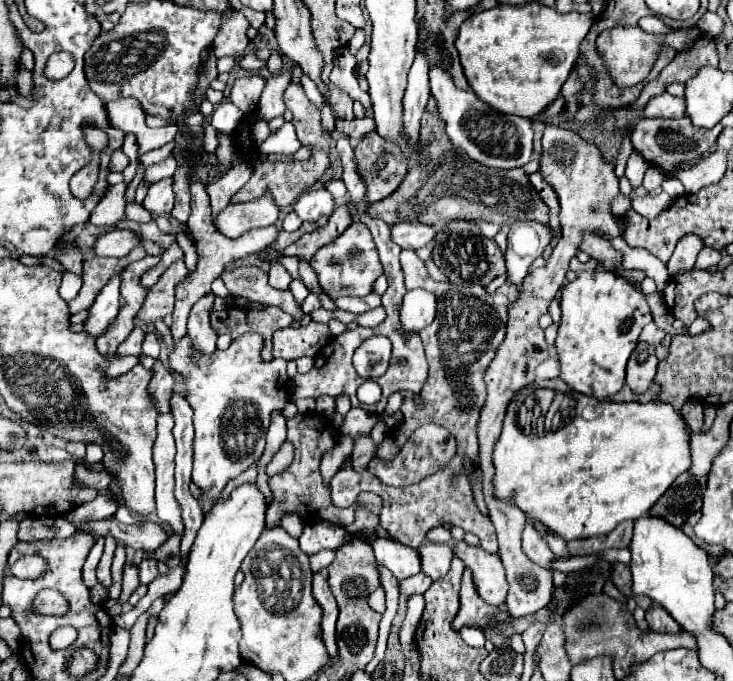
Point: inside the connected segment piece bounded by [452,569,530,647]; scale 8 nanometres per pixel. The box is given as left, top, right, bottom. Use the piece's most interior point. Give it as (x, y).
(498, 626)

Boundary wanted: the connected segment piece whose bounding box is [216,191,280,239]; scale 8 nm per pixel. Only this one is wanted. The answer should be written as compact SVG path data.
M264 193L262 197L248 201L248 203L238 203L238 205L228 205L216 219L216 227L220 233L224 233L230 239L240 237L242 233L254 229L254 227L266 227L274 225L278 221L280 207L276 205L272 193Z

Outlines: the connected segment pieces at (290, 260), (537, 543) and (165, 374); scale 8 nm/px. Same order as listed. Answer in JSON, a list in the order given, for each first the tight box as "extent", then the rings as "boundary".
[{"extent":[278,255,300,279],"boundary":[[[278,255],[278,261],[286,267],[286,271],[294,277],[294,279],[298,279],[300,275],[298,275],[298,257],[286,257],[286,255]]]},{"extent":[522,523,554,569],"boundary":[[[526,523],[524,533],[522,533],[522,551],[528,555],[530,561],[550,569],[550,561],[554,559],[554,555],[552,555],[548,545],[540,539],[540,535],[536,533],[536,529],[530,523]]]},{"extent":[150,360,174,413],"boundary":[[[156,360],[153,367],[154,377],[150,381],[150,393],[154,397],[156,409],[160,413],[170,411],[170,397],[174,391],[174,374],[164,367],[160,360]]]}]

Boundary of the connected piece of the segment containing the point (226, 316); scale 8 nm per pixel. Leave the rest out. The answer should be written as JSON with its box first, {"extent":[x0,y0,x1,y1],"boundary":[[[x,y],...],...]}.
{"extent":[212,307,292,361],"boundary":[[[226,307],[224,311],[216,311],[212,315],[212,327],[218,335],[230,335],[240,337],[242,333],[257,332],[264,335],[264,347],[261,356],[264,361],[272,359],[272,335],[280,327],[288,327],[292,323],[292,317],[276,307],[268,307],[266,311],[250,311],[240,307]]]}

